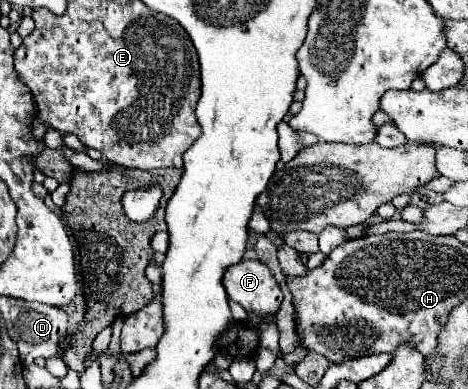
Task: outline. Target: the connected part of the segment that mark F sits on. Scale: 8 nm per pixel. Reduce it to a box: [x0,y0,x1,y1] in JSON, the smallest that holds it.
[224,260,282,314]

